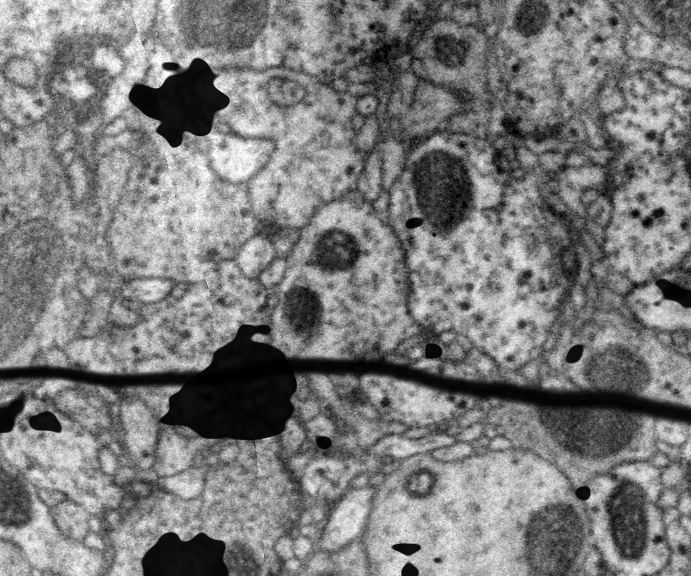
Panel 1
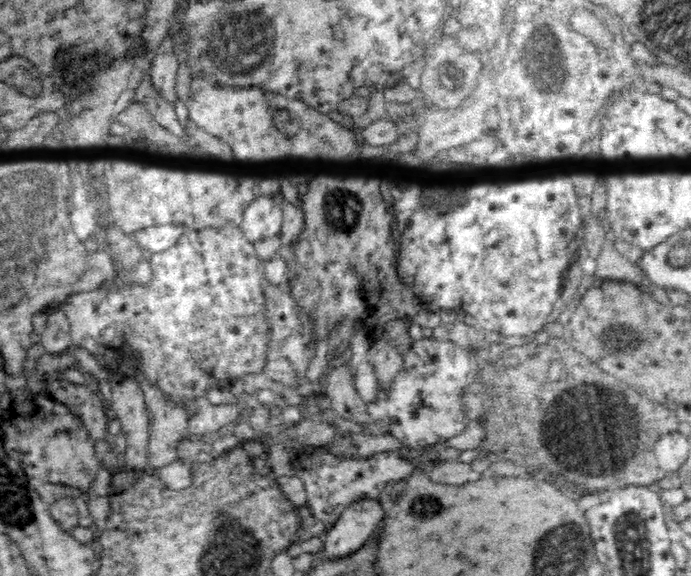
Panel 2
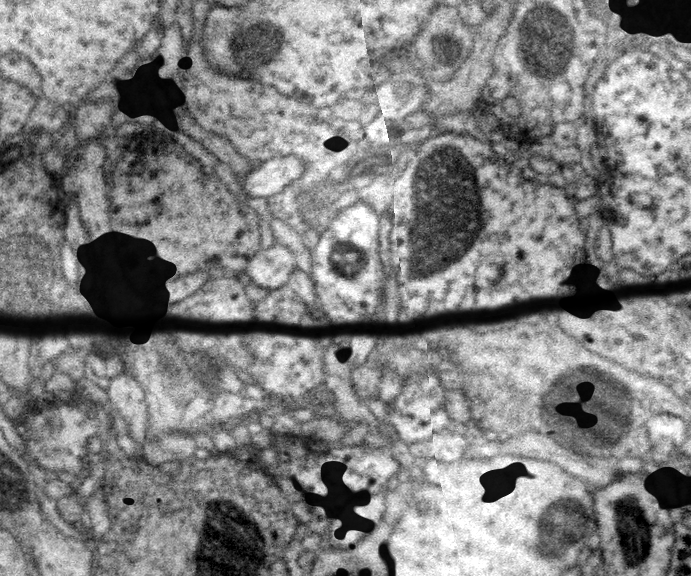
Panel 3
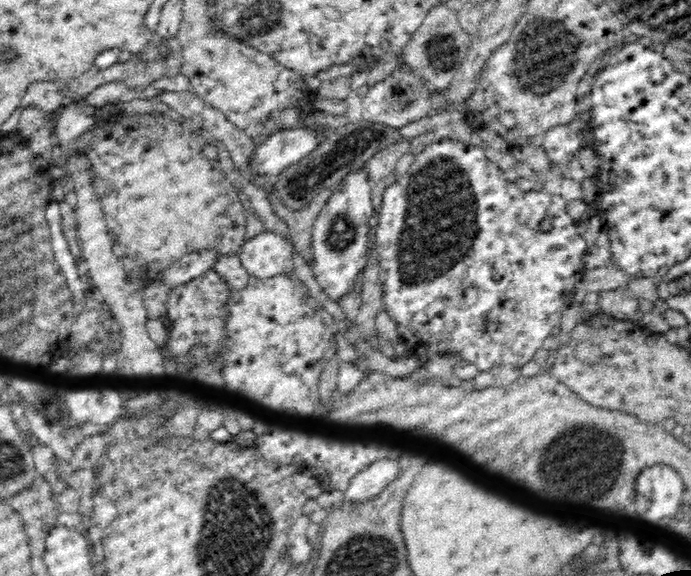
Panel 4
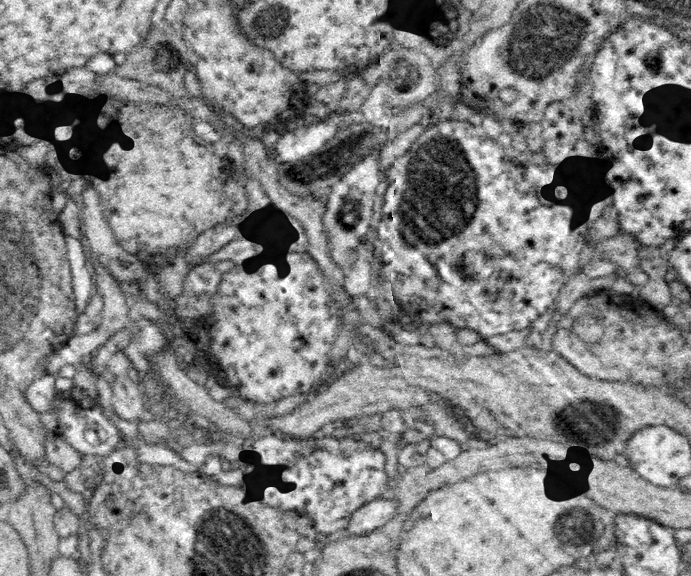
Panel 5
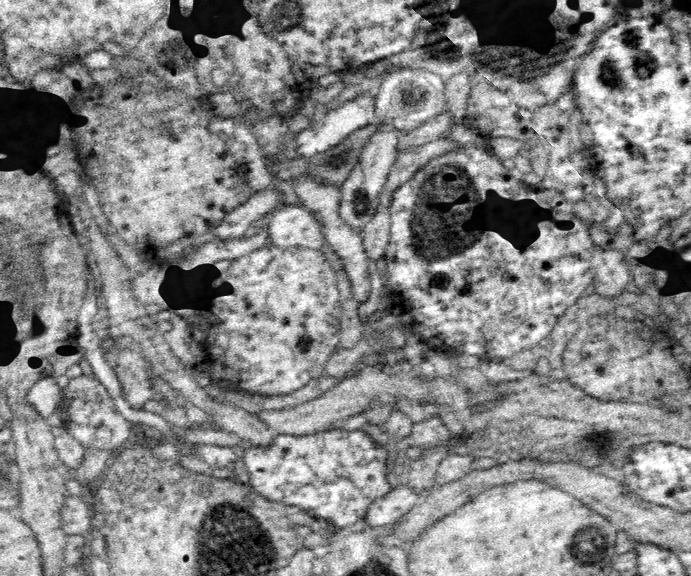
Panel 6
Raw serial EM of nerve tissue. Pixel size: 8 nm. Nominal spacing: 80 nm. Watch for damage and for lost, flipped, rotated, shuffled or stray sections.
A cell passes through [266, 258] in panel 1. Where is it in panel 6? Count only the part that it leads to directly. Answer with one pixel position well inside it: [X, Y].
[293, 226]

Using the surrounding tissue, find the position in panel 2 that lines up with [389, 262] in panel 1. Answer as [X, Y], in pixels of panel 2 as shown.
[392, 234]

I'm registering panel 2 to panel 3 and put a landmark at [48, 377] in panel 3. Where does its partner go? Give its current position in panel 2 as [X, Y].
[48, 376]

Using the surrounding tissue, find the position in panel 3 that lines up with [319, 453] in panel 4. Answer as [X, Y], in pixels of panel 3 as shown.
[310, 477]

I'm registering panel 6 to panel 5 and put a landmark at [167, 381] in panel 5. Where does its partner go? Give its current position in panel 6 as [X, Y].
[175, 380]

